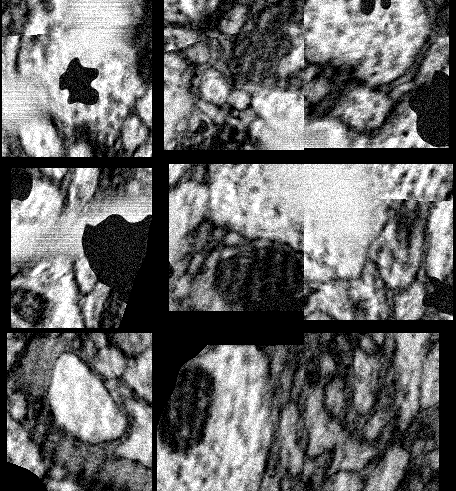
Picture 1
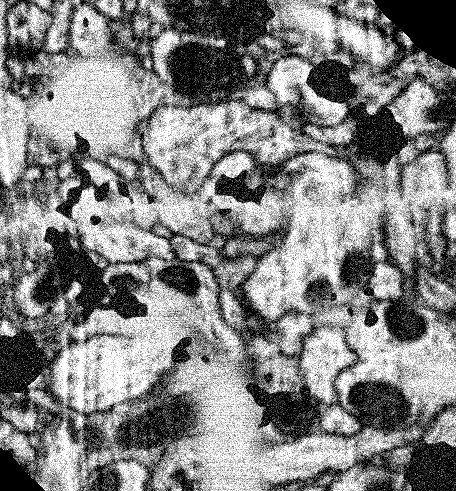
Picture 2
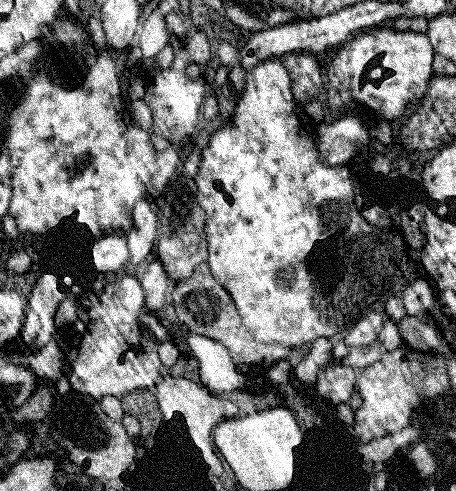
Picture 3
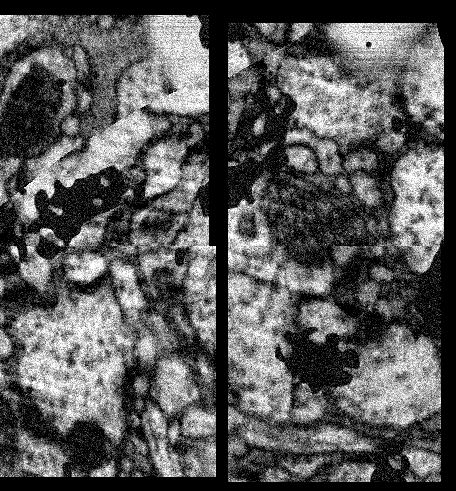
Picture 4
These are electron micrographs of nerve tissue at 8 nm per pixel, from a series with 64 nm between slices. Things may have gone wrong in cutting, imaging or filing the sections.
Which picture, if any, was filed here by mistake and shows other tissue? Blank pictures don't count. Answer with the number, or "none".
2

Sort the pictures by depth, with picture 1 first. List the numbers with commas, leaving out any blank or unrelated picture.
1, 4, 3

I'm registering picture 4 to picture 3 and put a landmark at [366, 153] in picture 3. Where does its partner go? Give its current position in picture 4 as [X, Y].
[360, 302]

